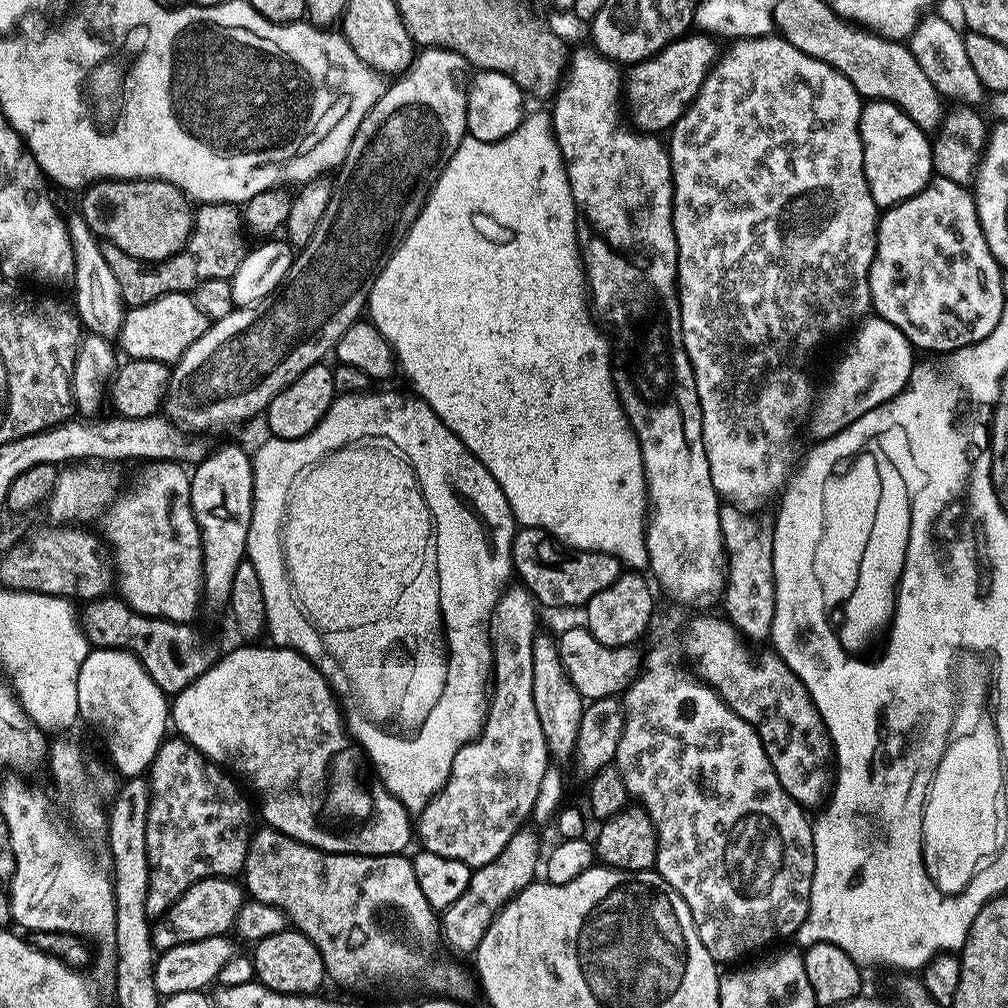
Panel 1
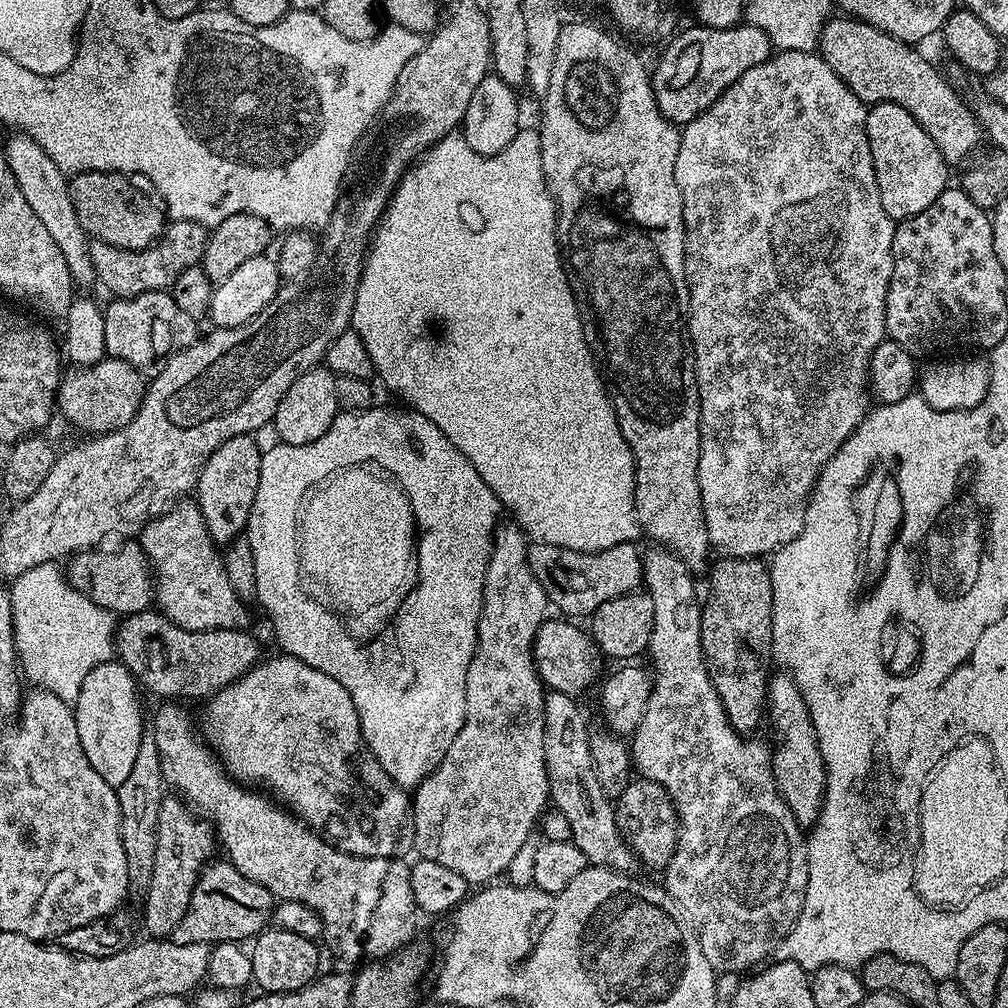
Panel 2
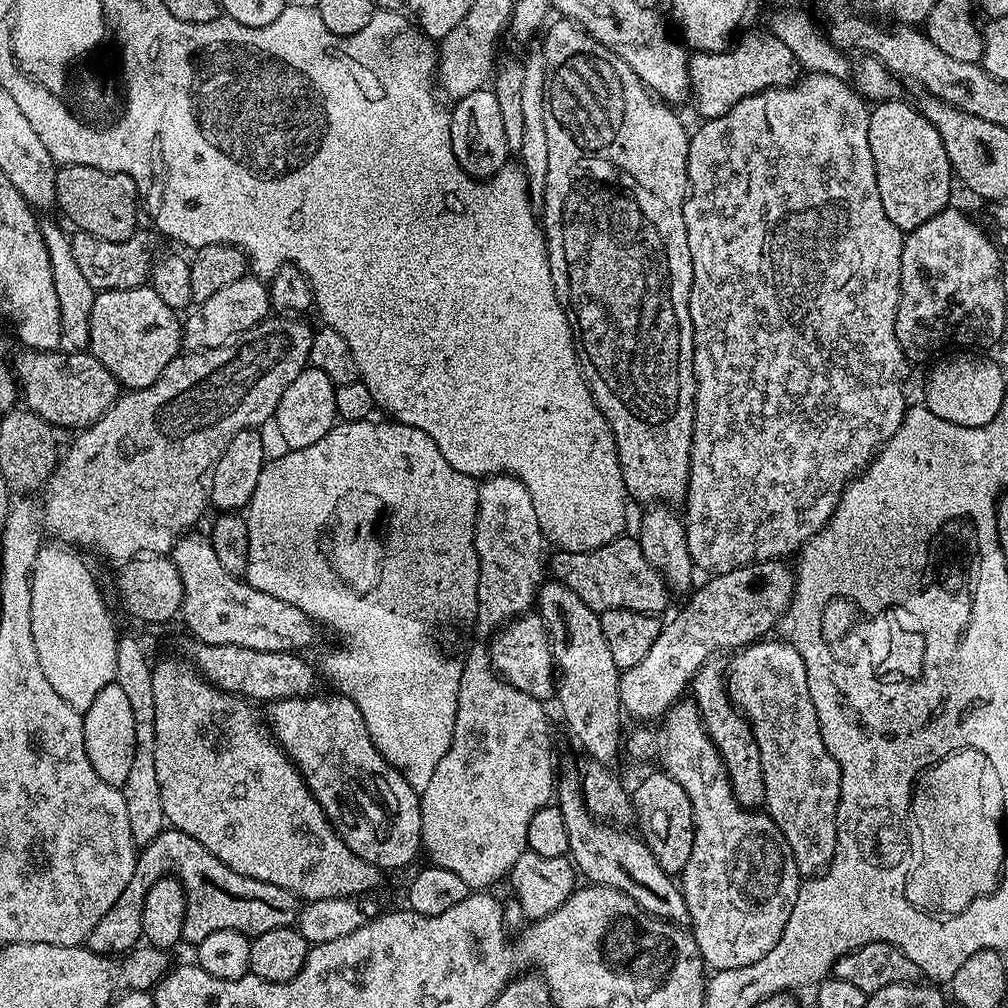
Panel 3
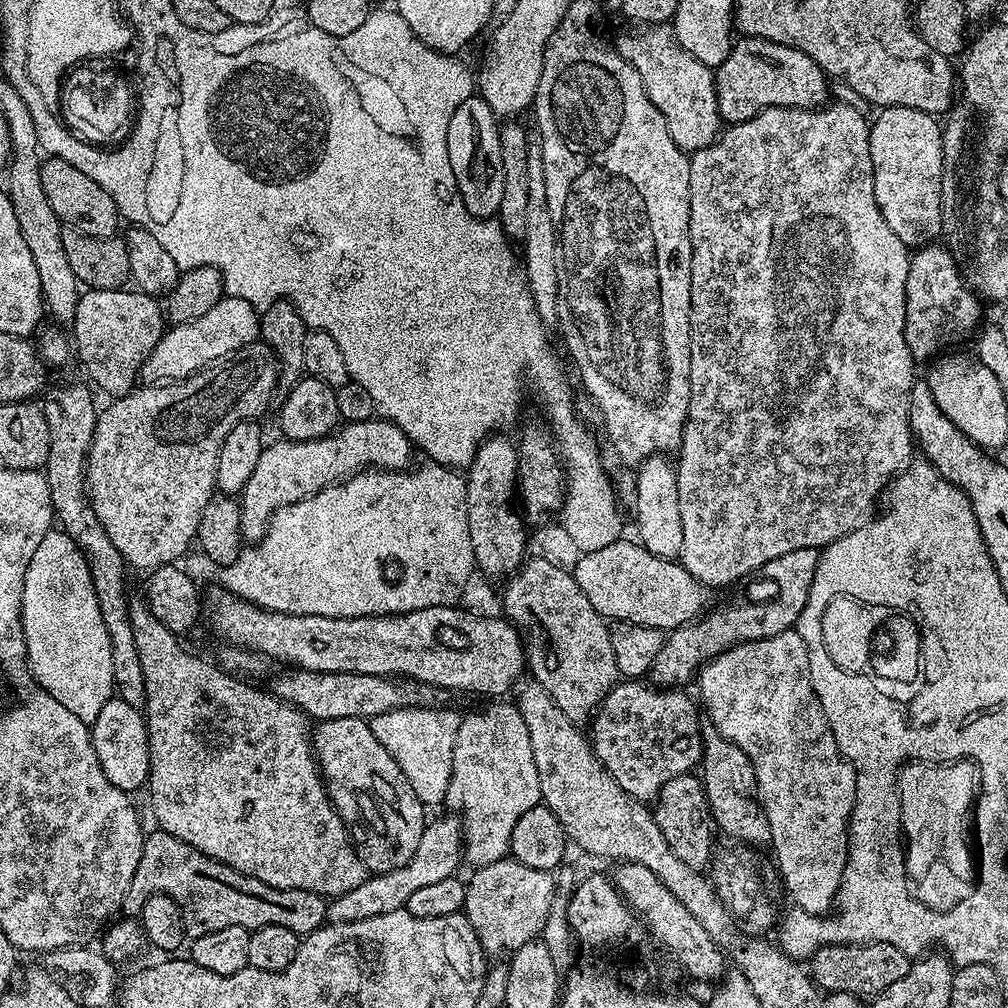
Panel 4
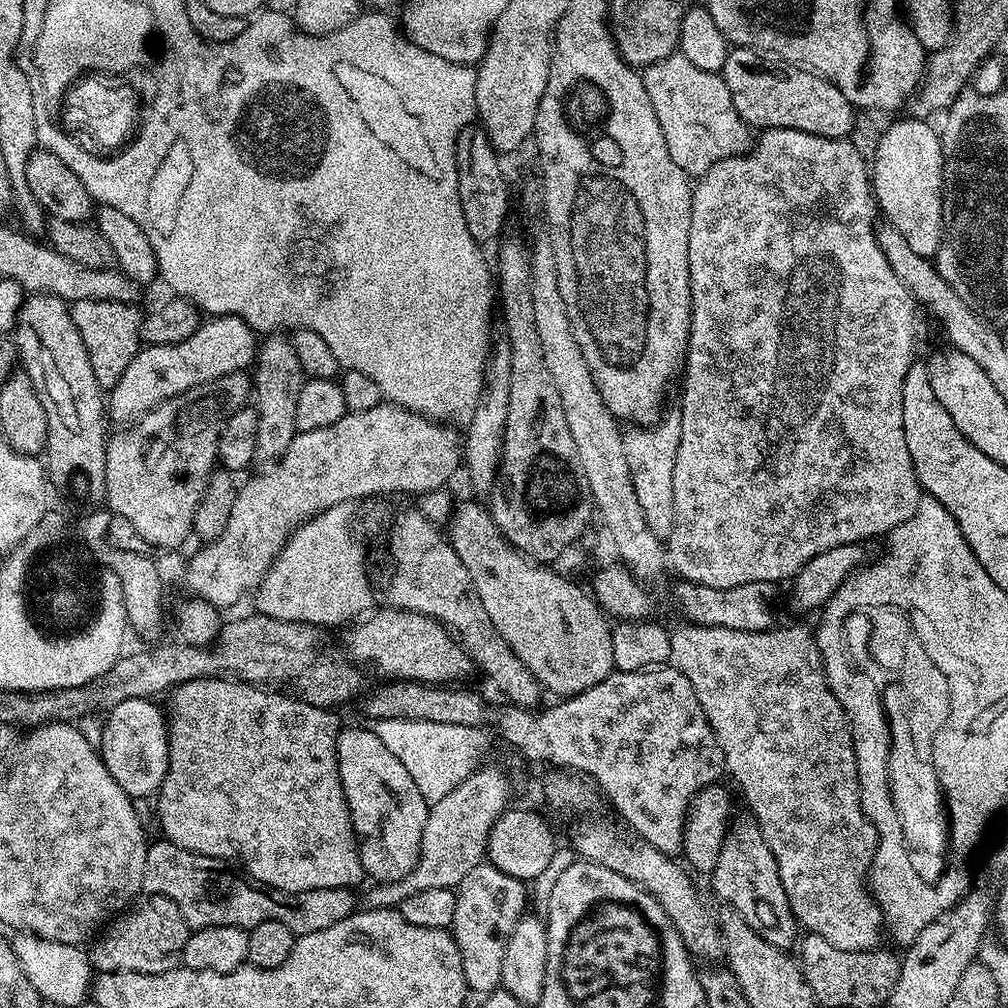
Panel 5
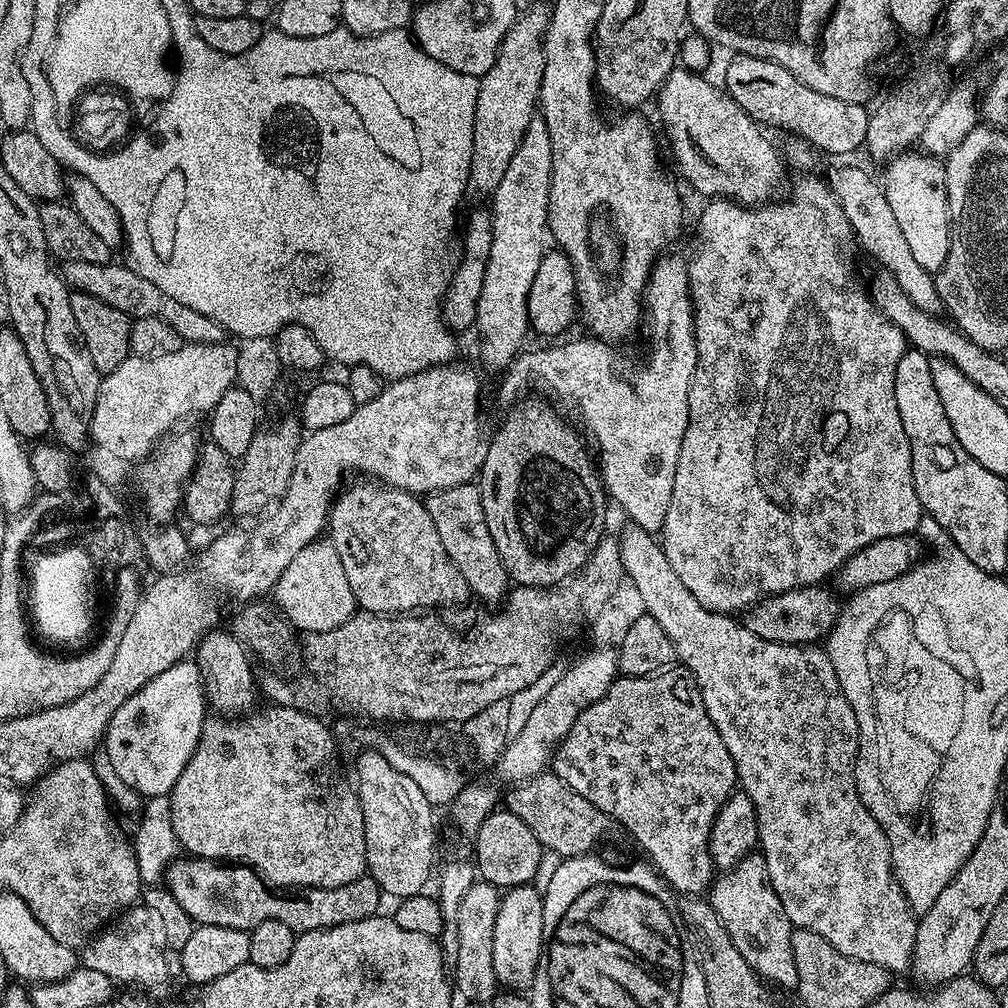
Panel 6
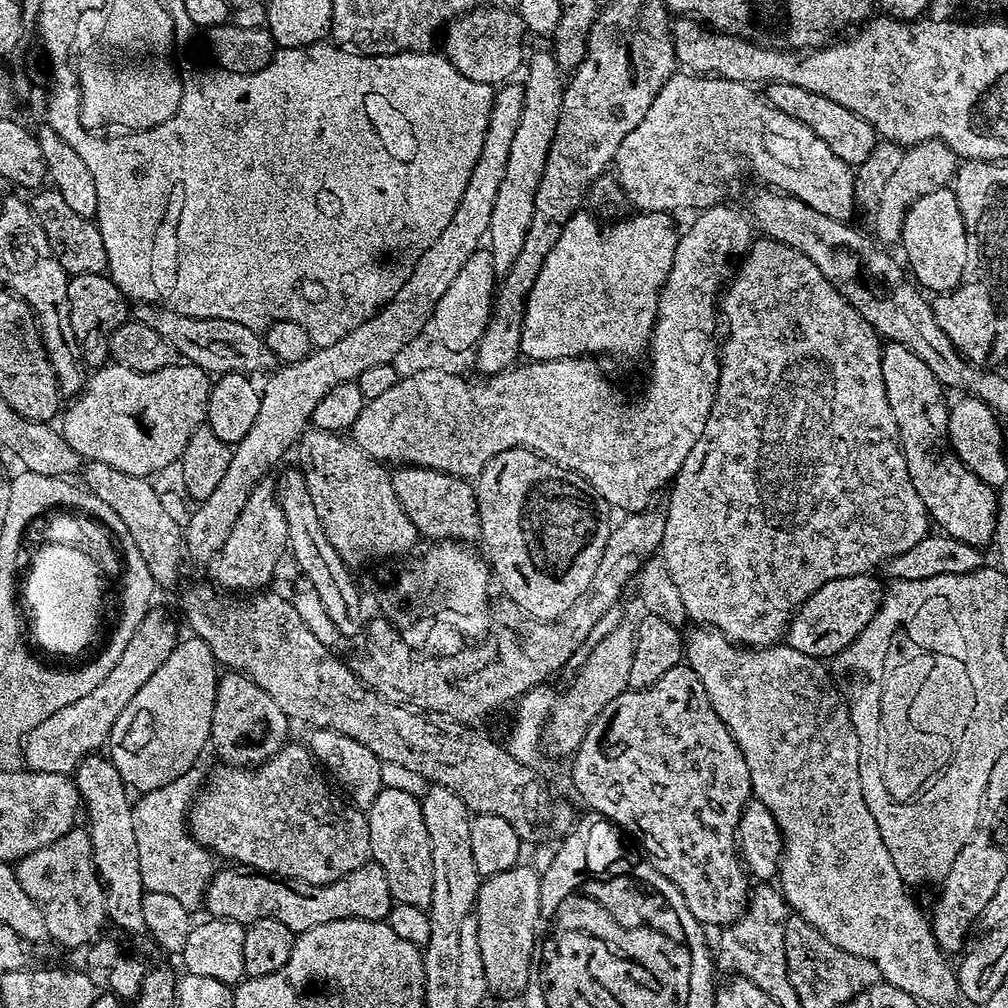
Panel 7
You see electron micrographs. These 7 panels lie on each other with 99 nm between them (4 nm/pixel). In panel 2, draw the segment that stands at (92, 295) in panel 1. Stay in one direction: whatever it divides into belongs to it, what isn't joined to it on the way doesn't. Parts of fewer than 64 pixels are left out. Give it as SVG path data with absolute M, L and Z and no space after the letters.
M15 134L3 145L2 151L8 156L10 168L16 178L16 185L22 190L22 196L30 205L30 210L38 214L42 226L46 226L50 238L62 250L62 258L66 258L66 266L70 266L70 274L77 285L93 283L96 280L96 271L90 262L88 245L90 237L82 230L82 222L78 222L78 214L74 214L74 202L70 202L68 189L69 177L58 166L54 166L54 158L34 142L34 138L25 134Z

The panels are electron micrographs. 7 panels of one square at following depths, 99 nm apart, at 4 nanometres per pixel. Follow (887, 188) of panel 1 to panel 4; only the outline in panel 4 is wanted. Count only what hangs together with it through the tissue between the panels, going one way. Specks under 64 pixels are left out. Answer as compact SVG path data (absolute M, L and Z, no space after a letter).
M906 106L881 108L875 113L868 133L870 134L870 162L874 162L874 198L878 202L878 210L882 210L882 218L886 218L886 226L902 238L909 246L931 244L941 235L940 231L940 183L942 182L942 166L944 155L942 146L942 124L933 113L914 110Z

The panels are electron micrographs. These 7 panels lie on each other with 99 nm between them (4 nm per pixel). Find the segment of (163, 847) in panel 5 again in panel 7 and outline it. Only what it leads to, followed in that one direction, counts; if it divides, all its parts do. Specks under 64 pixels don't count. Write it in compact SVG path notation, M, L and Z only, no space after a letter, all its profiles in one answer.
M374 862L364 864L329 884L307 884L301 880L286 880L255 870L241 870L236 866L224 867L228 868L221 867L209 881L202 908L208 911L205 913L209 917L245 926L262 918L274 918L292 933L299 934L314 930L314 926L326 926L326 922L339 920L387 921L388 911L394 903L386 870Z

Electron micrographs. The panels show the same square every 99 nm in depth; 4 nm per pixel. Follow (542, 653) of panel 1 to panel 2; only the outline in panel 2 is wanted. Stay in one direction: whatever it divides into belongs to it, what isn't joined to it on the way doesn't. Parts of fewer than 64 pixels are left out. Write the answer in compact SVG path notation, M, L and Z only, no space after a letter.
M548 690L544 693L542 750L551 807L569 820L572 844L582 850L589 865L615 872L635 873L637 858L618 830L614 802L602 794L602 786L598 786L594 762L590 758L590 727L583 710L576 704L579 703L573 697L561 692Z

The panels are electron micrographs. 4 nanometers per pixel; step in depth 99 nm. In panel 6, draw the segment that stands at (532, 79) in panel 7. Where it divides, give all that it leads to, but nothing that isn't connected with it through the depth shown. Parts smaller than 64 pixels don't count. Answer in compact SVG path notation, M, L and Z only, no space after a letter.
M537 116L530 122L522 142L519 143L505 177L495 188L490 200L491 234L494 239L490 244L490 257L487 258L486 274L483 275L482 292L476 307L474 332L478 334L478 354L481 364L490 372L503 373L513 363L523 349L523 342L528 335L528 302L530 288L538 274L542 258L553 243L549 229L548 208L549 190L552 185L553 146L543 117Z

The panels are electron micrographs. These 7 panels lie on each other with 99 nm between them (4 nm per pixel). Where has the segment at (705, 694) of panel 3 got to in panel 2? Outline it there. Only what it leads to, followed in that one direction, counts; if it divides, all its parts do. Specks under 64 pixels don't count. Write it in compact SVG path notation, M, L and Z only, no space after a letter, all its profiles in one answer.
M731 558L717 559L717 564L711 565L712 568L712 593L709 594L708 600L703 601L702 611L700 613L700 641L702 642L702 650L704 651L704 665L710 676L710 682L716 693L724 710L726 718L730 722L730 726L736 732L741 734L752 734L752 731L760 724L760 716L762 720L762 713L766 708L766 695L768 681L770 679L770 671L768 672L768 663L773 663L774 657L772 654L772 577L769 569L766 567L765 561L760 558L753 558L750 560L733 560Z

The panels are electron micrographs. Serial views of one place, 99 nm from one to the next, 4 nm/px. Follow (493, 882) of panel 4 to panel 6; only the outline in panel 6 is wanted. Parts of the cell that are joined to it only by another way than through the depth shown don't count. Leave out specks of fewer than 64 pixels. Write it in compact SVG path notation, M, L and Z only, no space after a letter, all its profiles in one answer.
M477 882L470 886L470 890L466 890L466 898L462 898L462 906L458 906L458 958L454 962L454 988L459 999L461 996L472 1004L487 1005L498 994L494 972L494 922L498 918L501 899L501 889Z

